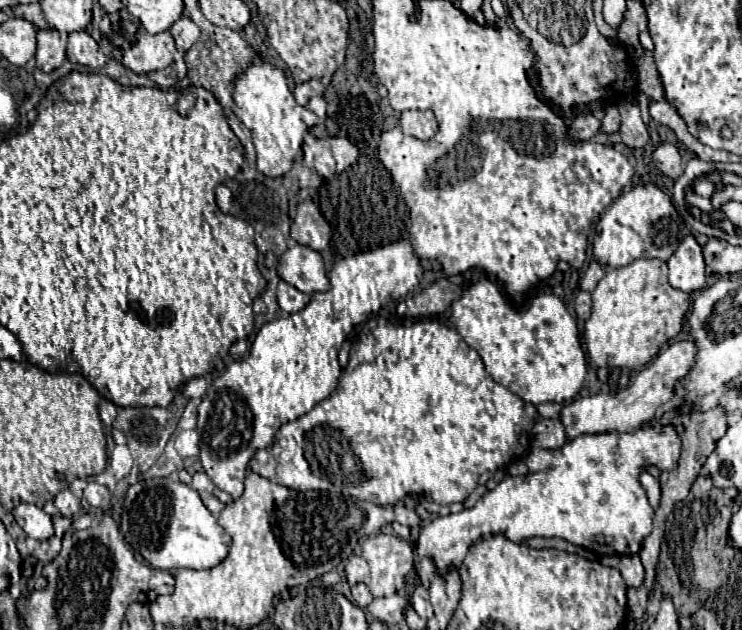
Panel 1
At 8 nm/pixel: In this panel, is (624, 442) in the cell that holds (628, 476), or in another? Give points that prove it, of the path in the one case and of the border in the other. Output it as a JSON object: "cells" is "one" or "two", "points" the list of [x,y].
{"cells":"one","points":[[626,477],[625,468]]}

